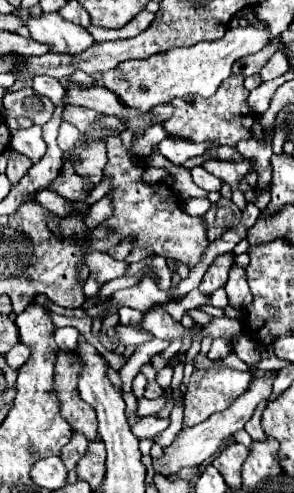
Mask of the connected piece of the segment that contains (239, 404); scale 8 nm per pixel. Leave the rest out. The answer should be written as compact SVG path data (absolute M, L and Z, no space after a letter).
M274 373L270 379L256 379L256 381L252 383L252 387L250 387L246 393L242 393L226 411L214 413L214 415L208 417L206 421L202 421L202 423L198 423L198 425L194 425L194 427L182 429L182 431L176 435L176 439L172 441L172 445L164 449L164 455L158 457L158 459L152 459L154 471L160 473L162 477L170 477L170 475L176 475L176 473L178 473L180 469L184 469L184 467L198 467L198 465L202 465L208 457L216 455L218 449L222 447L222 443L232 437L232 433L244 429L244 425L246 425L246 421L252 417L256 405L258 405L260 401L268 401L268 393L272 393L272 381L274 381L274 379L276 379L276 373Z

